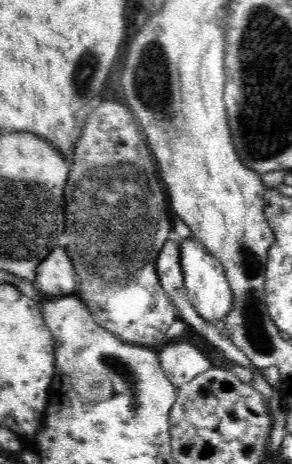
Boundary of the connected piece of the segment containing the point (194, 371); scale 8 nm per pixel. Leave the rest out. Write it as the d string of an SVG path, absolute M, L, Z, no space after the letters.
M170 340L158 356L162 370L177 389L213 367L212 361L190 342Z

